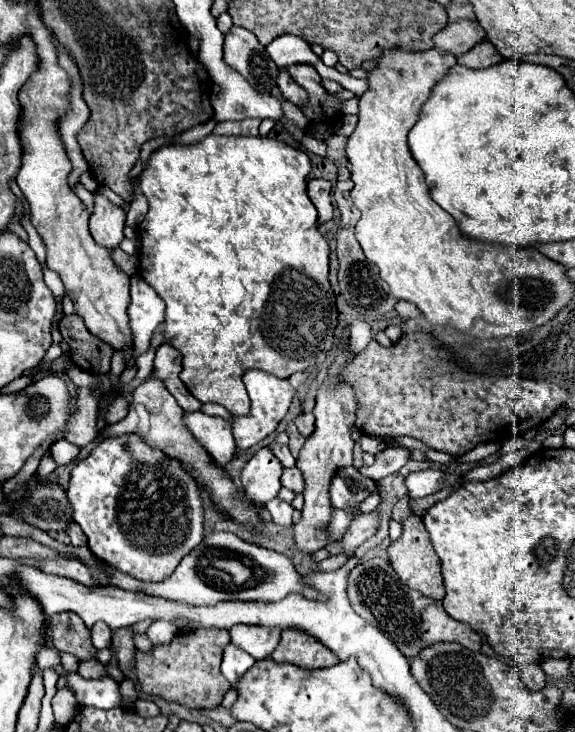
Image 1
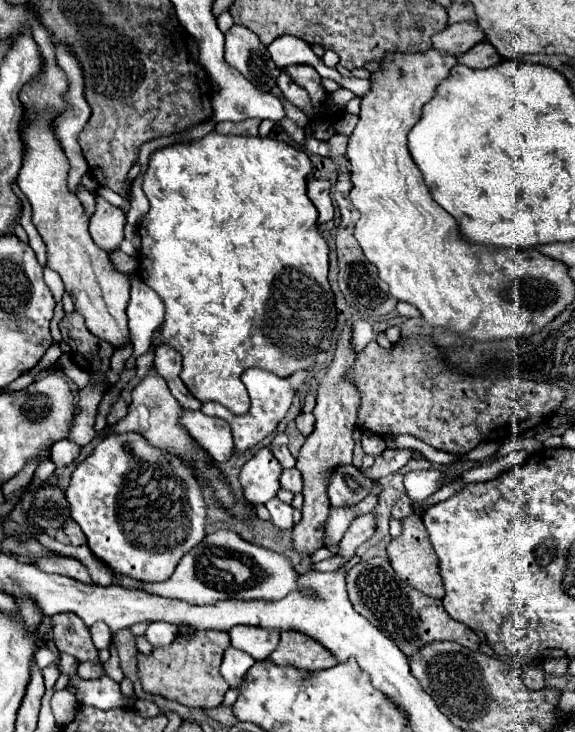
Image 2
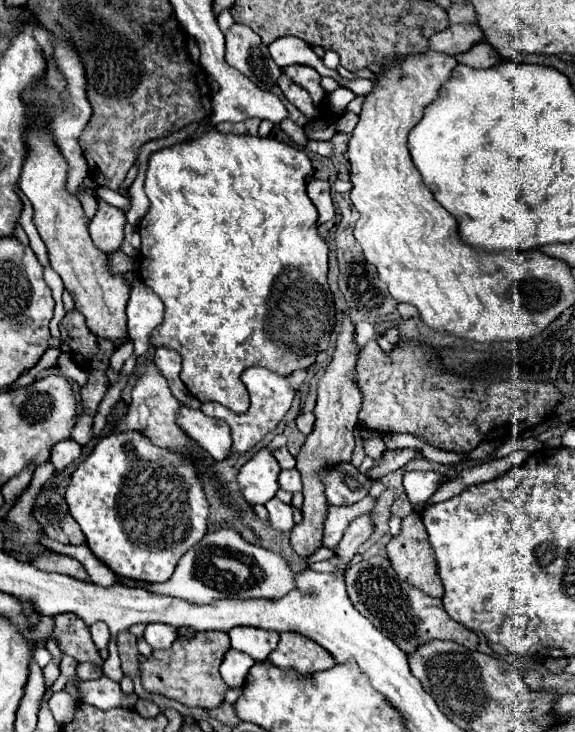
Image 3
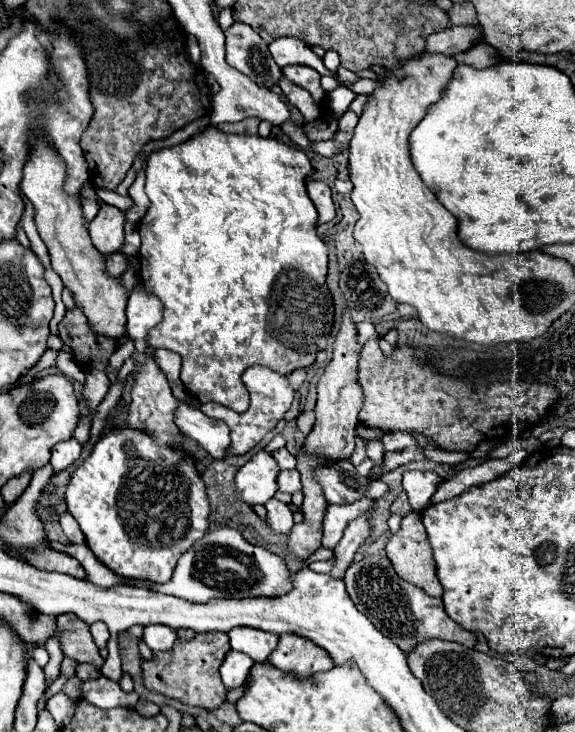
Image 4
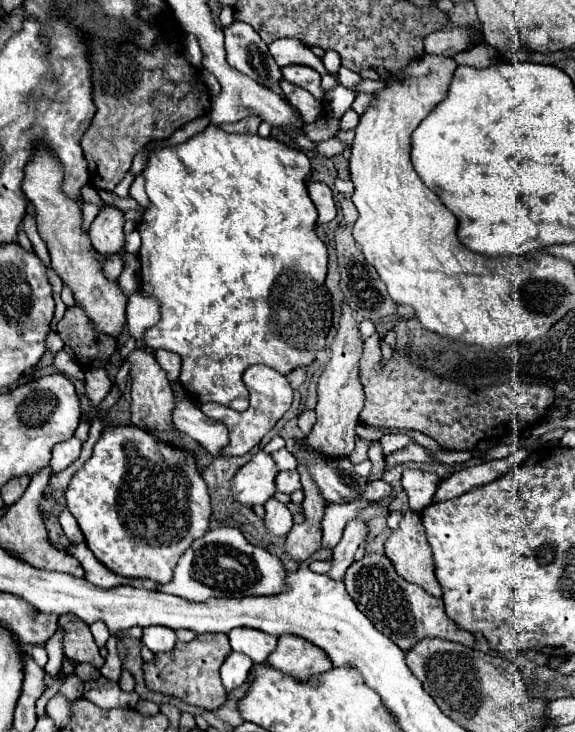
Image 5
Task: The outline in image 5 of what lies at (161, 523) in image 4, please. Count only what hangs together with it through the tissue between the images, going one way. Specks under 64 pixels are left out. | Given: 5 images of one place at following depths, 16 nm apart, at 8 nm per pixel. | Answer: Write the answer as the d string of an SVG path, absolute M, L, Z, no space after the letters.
M108 424L102 430L92 458L70 480L66 500L88 548L108 570L120 576L150 578L156 582L172 580L176 562L184 550L208 530L212 514L208 486L198 468L198 454L158 442L146 430L130 424Z

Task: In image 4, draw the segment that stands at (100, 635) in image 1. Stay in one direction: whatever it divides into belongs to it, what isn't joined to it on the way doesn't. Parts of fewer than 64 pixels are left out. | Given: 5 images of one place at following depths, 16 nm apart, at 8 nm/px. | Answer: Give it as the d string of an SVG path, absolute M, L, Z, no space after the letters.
M94 622L94 624L90 626L90 630L92 630L92 636L94 636L94 640L96 640L96 646L98 646L98 648L106 648L106 642L108 642L108 638L110 638L110 632L108 632L106 624L104 624L104 622Z

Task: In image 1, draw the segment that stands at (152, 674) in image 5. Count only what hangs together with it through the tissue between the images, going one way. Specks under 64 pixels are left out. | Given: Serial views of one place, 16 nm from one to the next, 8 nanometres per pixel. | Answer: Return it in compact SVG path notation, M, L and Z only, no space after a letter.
M206 628L194 630L190 634L178 632L170 646L158 646L150 654L136 652L136 674L142 690L146 694L162 696L164 700L172 700L188 708L220 706L224 694L230 690L230 684L220 674L220 662L226 644L230 644L226 630Z

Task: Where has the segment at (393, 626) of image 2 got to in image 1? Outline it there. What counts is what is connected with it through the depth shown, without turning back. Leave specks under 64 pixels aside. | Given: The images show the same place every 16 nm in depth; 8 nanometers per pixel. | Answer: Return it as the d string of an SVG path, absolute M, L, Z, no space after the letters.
M384 558L360 562L356 564L356 568L350 570L348 598L352 608L372 626L382 630L384 636L392 640L406 658L416 656L416 652L434 642L458 642L470 650L480 650L480 636L472 628L458 620L452 620L442 608L440 600L432 600L404 584L396 576L396 572L392 572L390 562Z

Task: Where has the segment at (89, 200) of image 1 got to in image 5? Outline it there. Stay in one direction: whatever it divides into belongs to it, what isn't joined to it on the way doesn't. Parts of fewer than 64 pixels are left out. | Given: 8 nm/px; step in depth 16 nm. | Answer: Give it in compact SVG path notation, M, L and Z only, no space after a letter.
M82 200L82 213L83 213L83 229L88 232L90 224L98 215L100 208L94 204L87 203Z

